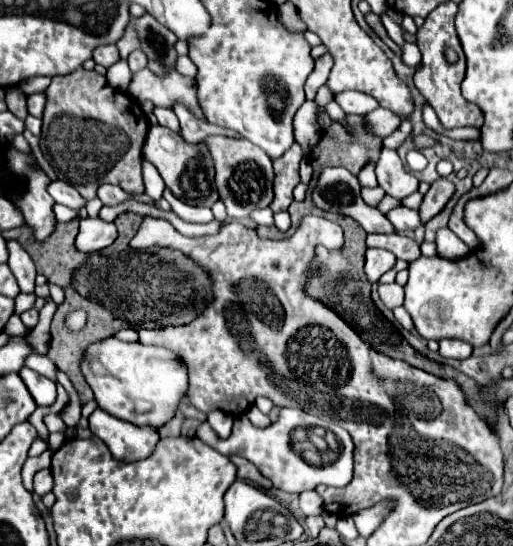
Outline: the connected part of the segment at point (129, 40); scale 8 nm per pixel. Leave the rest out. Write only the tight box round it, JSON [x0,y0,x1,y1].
[116,25,138,59]

